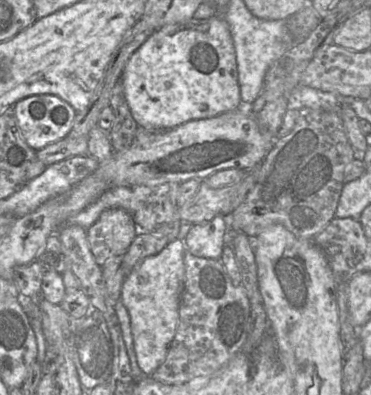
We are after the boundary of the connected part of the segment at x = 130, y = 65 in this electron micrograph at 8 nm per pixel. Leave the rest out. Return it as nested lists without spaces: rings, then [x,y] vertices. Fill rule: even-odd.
[[[221,17],[192,18],[156,29],[130,57],[121,78],[131,114],[138,126],[147,130],[170,130],[191,120],[237,110],[241,104],[234,43],[229,25]]]

